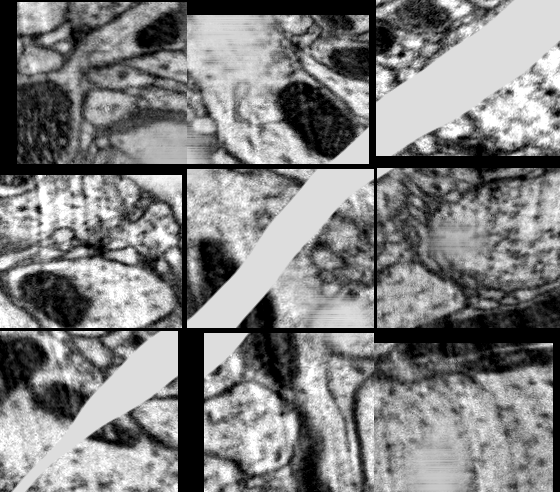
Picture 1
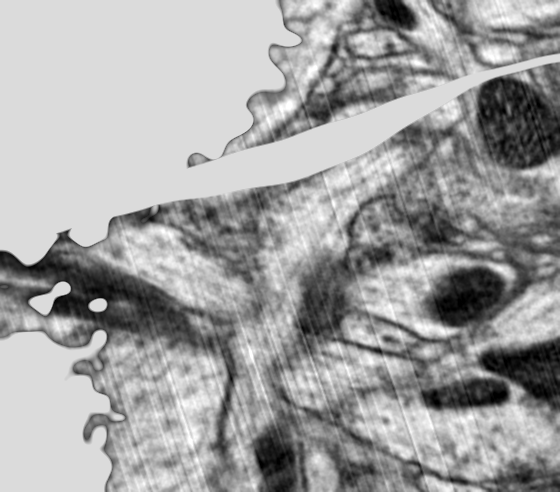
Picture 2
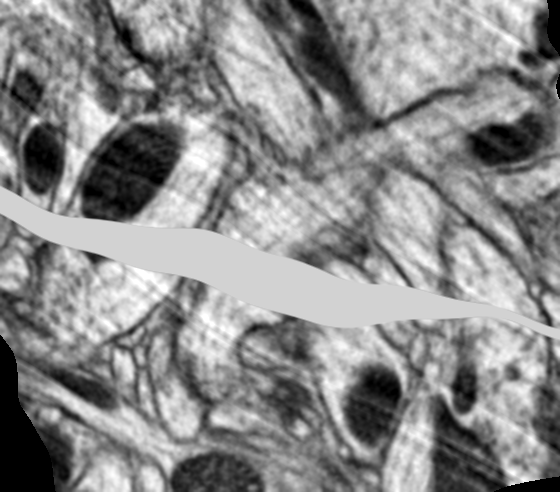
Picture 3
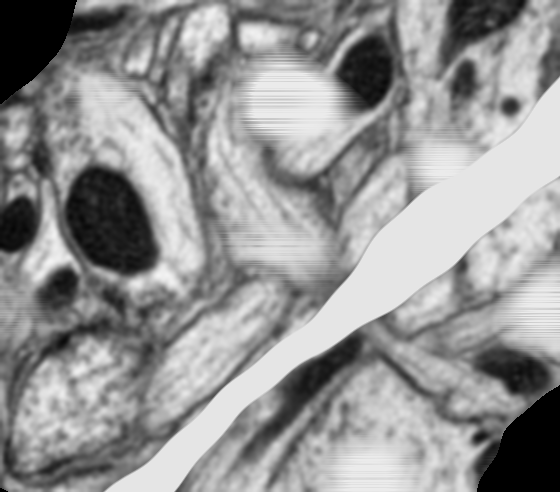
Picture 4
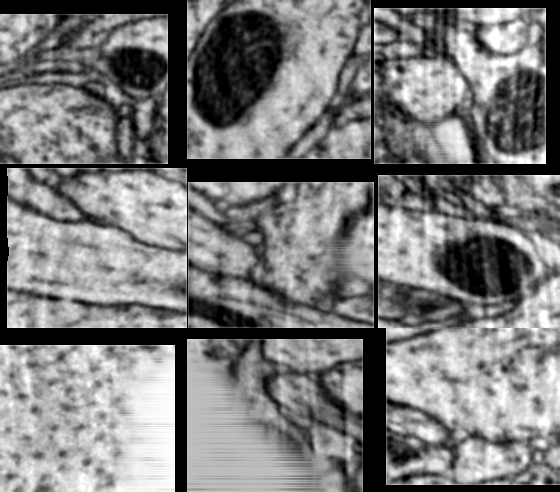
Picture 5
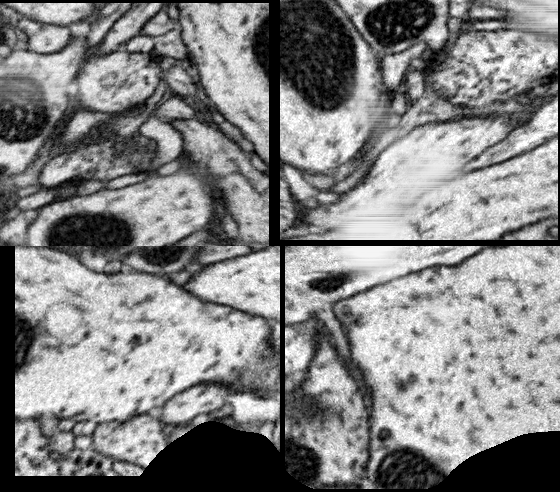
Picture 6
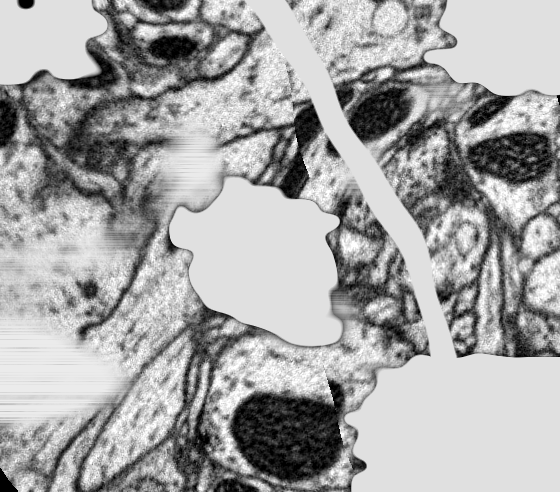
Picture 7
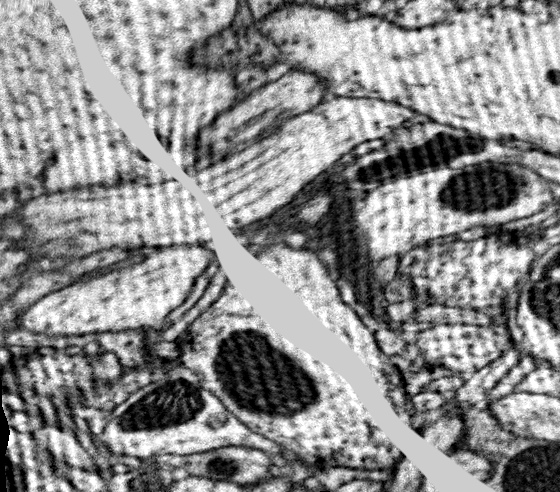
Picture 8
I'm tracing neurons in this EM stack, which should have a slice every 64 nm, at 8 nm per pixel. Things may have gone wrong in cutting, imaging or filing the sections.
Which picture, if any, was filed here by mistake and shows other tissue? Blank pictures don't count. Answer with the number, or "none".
none

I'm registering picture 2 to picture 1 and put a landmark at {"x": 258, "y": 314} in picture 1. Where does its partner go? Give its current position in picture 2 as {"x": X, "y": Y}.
{"x": 310, "y": 287}

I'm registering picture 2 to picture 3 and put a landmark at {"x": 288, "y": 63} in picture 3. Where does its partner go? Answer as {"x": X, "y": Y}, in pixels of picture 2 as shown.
{"x": 154, "y": 287}

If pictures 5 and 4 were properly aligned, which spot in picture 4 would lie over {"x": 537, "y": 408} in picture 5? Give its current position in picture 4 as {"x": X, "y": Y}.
{"x": 514, "y": 108}

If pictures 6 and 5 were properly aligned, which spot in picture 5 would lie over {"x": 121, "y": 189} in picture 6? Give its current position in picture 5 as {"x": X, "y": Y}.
{"x": 428, "y": 215}

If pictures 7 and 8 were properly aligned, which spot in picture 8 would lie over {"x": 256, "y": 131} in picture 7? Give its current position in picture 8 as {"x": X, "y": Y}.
{"x": 399, "y": 99}

